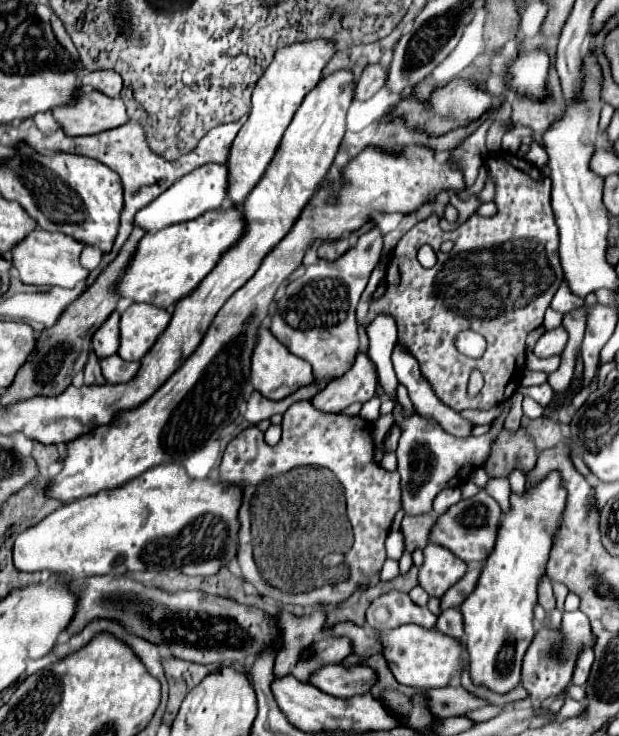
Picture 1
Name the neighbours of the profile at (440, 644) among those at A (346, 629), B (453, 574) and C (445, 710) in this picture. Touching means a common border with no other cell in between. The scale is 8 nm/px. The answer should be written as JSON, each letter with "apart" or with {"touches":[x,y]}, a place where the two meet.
{"A":{"touches":[379,643]},"B":"apart","C":{"touches":[438,687]}}

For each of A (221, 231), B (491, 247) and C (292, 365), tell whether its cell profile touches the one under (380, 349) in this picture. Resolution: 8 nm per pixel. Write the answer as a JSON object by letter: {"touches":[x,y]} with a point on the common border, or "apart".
{"A":"apart","B":{"touches":[389,316]},"C":"apart"}

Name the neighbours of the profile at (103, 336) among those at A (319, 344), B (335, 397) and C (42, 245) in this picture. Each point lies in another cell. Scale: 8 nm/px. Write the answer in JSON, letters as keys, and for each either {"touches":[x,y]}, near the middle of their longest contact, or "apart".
{"A":"apart","B":"apart","C":"apart"}

